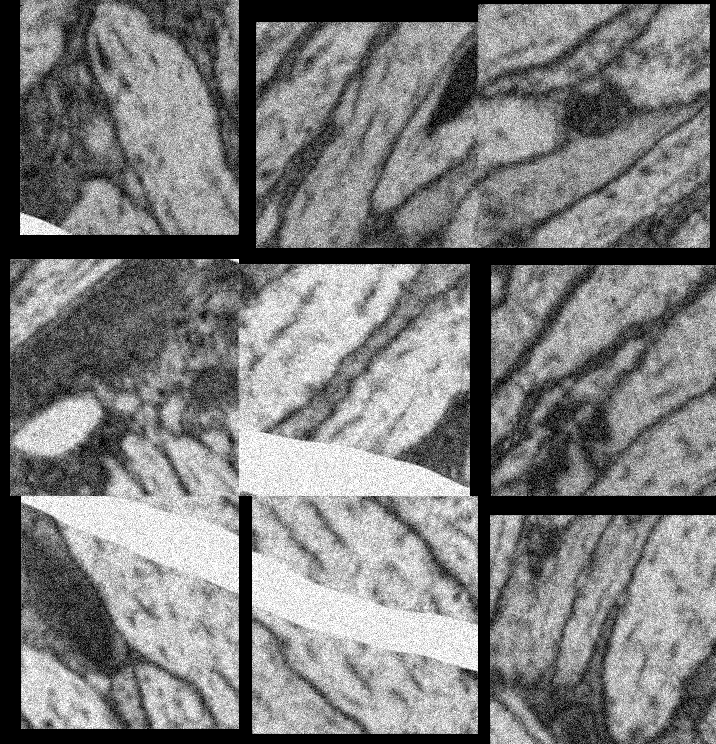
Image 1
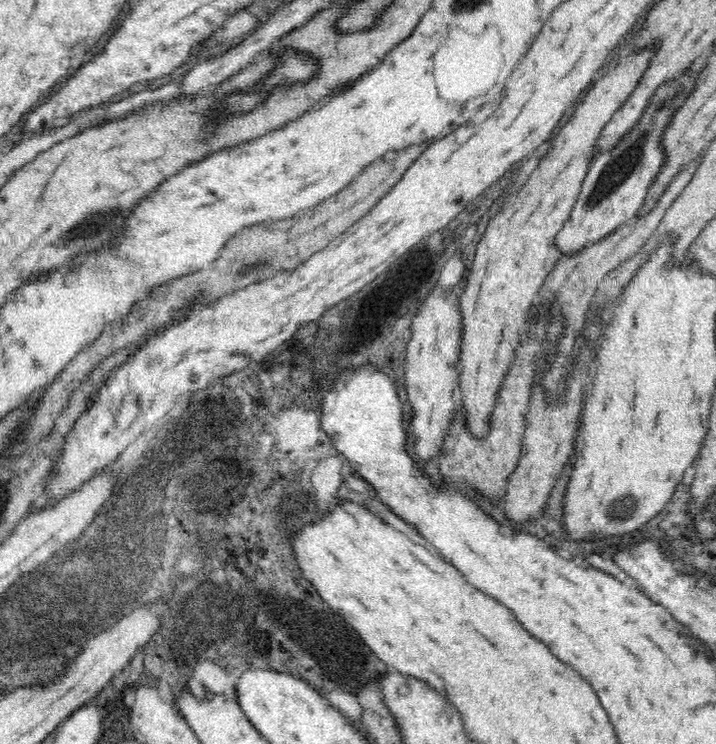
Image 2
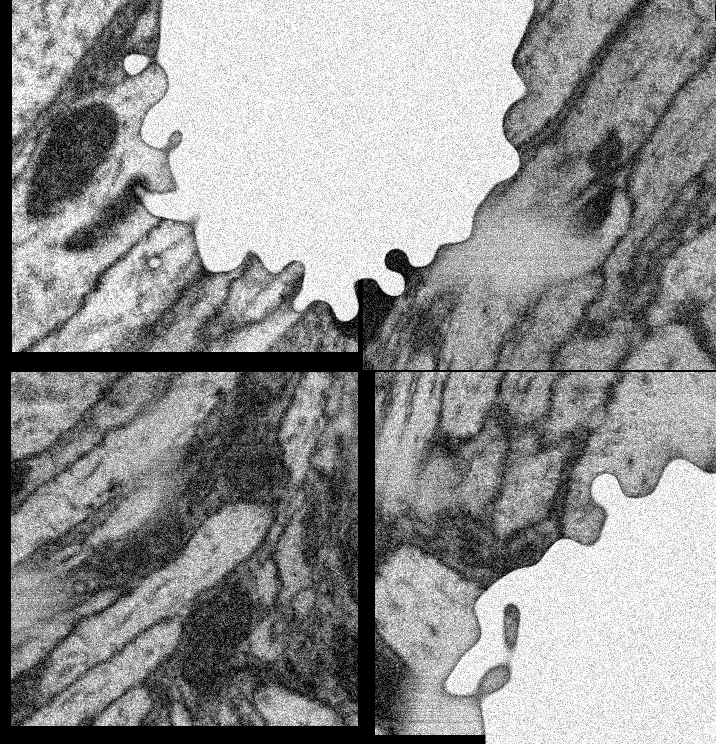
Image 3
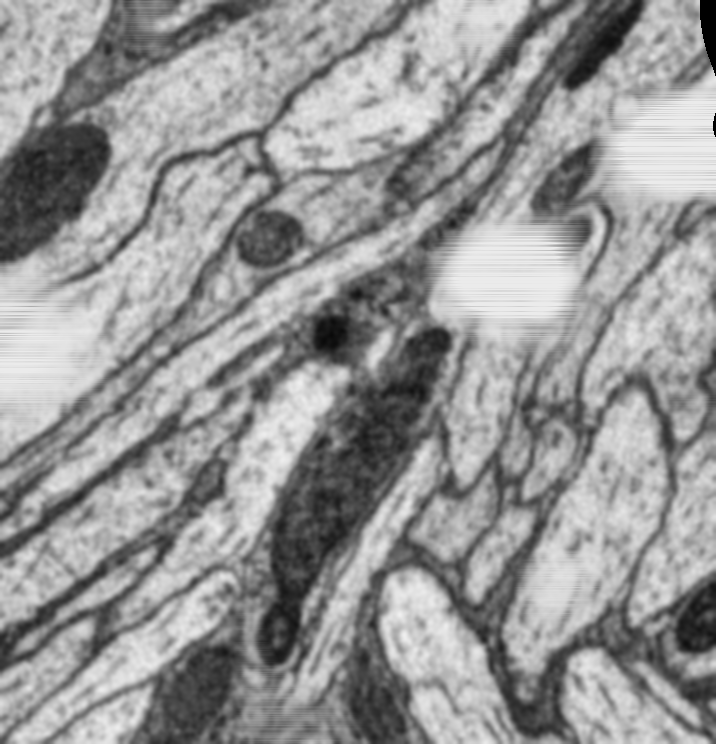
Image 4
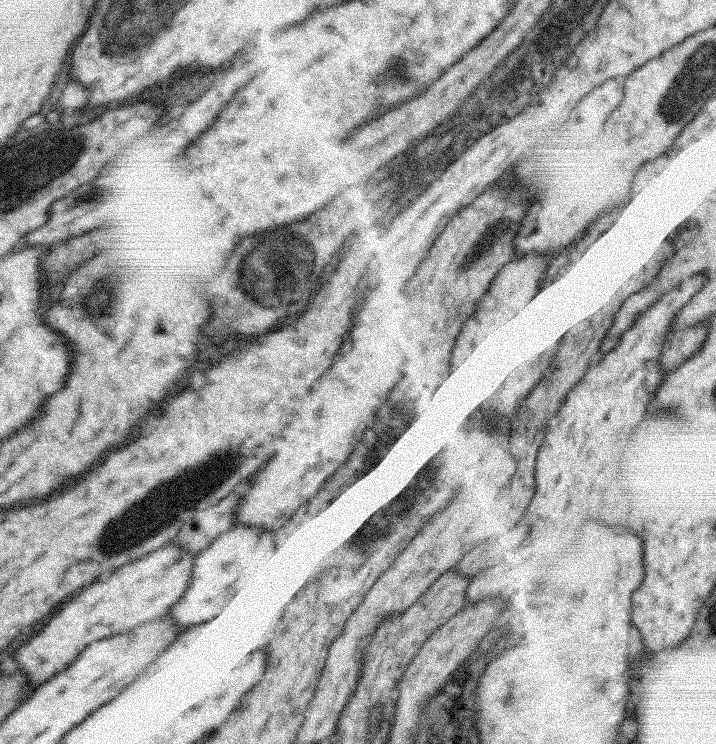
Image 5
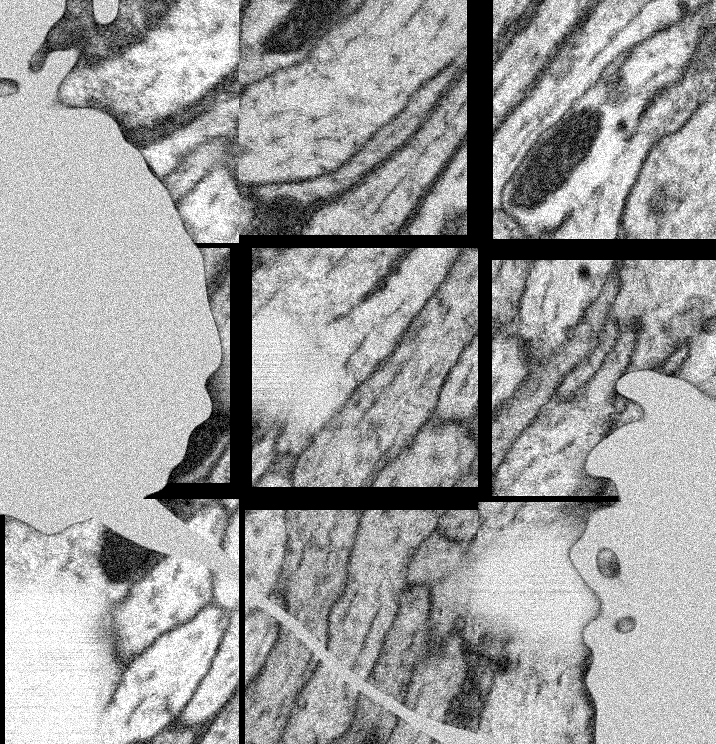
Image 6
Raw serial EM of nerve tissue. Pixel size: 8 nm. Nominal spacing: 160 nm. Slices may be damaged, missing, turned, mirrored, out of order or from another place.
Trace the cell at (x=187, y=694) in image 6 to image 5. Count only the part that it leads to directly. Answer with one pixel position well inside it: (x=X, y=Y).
(x=109, y=665)

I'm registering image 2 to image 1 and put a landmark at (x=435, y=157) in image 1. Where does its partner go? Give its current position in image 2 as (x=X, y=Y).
(x=628, y=186)

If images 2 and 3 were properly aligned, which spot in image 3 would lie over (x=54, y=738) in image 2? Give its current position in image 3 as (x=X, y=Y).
(x=81, y=692)

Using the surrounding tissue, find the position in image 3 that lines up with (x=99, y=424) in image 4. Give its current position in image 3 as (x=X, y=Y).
(x=137, y=412)

